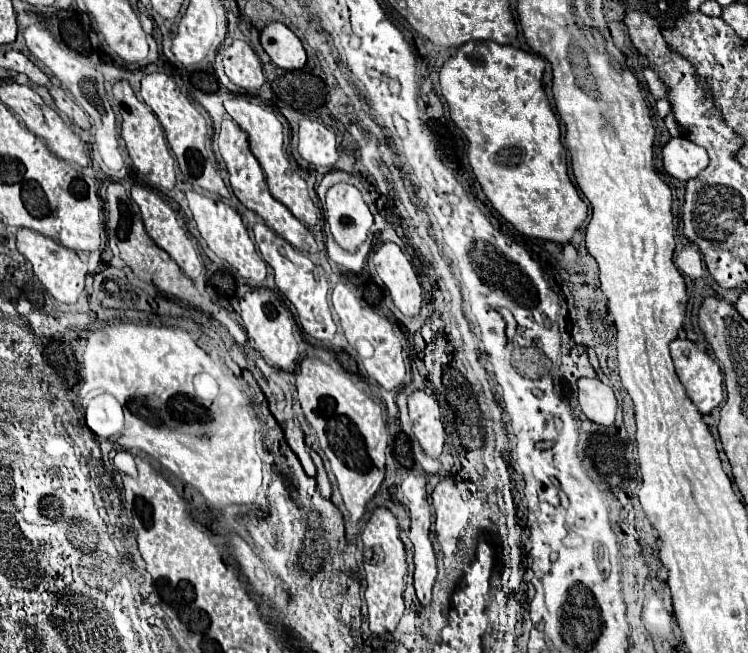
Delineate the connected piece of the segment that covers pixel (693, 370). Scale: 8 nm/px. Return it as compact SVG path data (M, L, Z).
M676 338L670 344L672 360L680 382L686 386L688 398L702 414L710 414L722 402L722 372L720 366L698 350L688 338Z

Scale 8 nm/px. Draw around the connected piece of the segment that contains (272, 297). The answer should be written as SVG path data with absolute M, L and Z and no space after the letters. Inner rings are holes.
M252 290L240 300L240 318L242 328L248 334L248 340L252 342L254 350L260 352L260 356L266 360L266 364L278 368L278 370L292 370L298 360L298 342L294 336L294 316L288 310L288 306L278 298L278 294L268 290Z

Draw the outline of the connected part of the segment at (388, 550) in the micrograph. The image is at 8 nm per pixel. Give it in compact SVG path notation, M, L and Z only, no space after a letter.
M376 508L362 530L364 572L366 572L366 604L370 614L370 630L374 634L392 634L404 612L404 576L408 576L406 552L400 540L398 522L388 508Z

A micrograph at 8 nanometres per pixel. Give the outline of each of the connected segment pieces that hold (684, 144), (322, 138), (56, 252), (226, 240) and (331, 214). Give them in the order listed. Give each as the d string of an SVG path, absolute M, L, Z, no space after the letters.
M670 138L662 148L662 164L664 172L676 180L690 180L700 170L706 168L708 154L700 146L692 144L686 138Z
M300 120L300 142L298 142L298 154L322 168L334 168L338 160L338 146L336 146L336 136L332 130L322 126L320 122L314 120Z
M20 228L18 236L16 236L16 248L20 254L24 254L28 258L28 262L32 264L34 274L38 276L38 280L42 282L42 286L58 300L64 304L74 304L78 300L78 296L84 290L84 278L88 274L88 266L78 258L76 252L62 248L62 244L58 244L52 238L46 238L38 232L32 232L28 228Z
M188 190L186 192L186 198L188 198L188 206L192 210L192 216L196 220L196 226L198 226L198 232L200 236L204 238L204 242L208 244L208 248L222 260L226 260L230 266L234 266L236 272L240 274L242 278L246 280L252 280L254 284L262 284L264 278L266 278L266 262L258 256L256 252L256 246L254 242L250 240L248 236L248 230L242 222L242 218L224 202L220 200L212 200L204 194L198 194L198 192L192 192Z
M334 184L326 192L326 220L334 240L348 252L354 252L374 224L362 194L356 186Z

